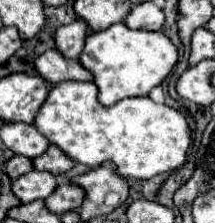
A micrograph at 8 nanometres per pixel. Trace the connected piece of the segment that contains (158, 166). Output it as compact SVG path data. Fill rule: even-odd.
M59 82L39 108L33 126L73 162L89 168L111 162L123 178L153 178L183 166L191 130L181 112L155 104L151 98L125 98L109 108L99 104L93 82Z

